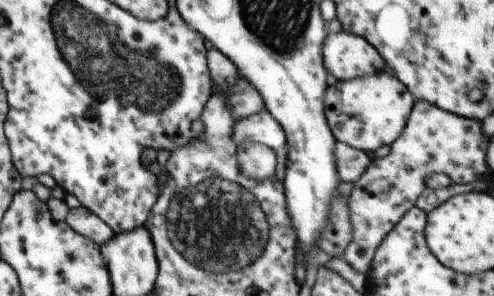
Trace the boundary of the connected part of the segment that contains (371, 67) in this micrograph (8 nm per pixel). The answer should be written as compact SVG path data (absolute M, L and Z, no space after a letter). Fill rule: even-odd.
M343 31L328 33L323 44L323 61L328 73L338 80L389 71L381 54L364 37Z

